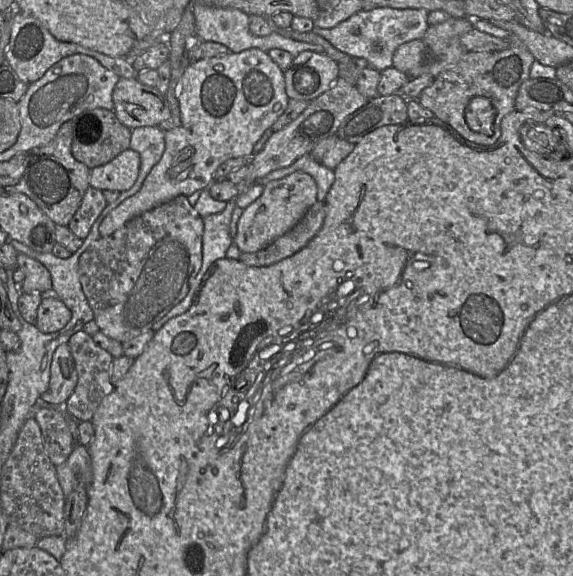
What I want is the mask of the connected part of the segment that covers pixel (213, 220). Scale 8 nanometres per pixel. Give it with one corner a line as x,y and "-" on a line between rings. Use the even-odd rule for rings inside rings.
233,198
226,202
225,209
216,214
211,214
203,218
204,232
202,237
202,265
196,275
188,294
185,298
171,309
164,317
152,326
152,331
158,331
167,321
185,313
193,300
194,293
200,284
204,274
218,259
226,257
226,252
234,239
229,234
229,227
232,212
236,207
236,199

